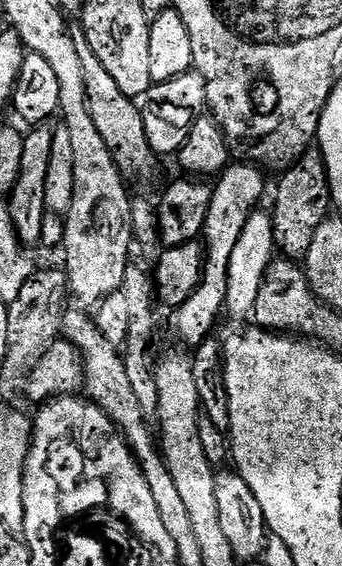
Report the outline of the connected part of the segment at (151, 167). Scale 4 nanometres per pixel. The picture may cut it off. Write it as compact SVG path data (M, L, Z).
M72 27L74 46L78 48L78 57L82 61L82 73L86 77L86 97L90 115L94 117L94 125L98 125L98 131L102 133L102 139L110 149L112 156L121 169L133 171L146 179L154 174L160 167L161 156L150 145L146 137L146 125L144 124L144 112L141 104L135 99L126 97L114 77L110 77L109 71L102 66L101 59L90 49L90 41L86 41L86 33L83 27Z

